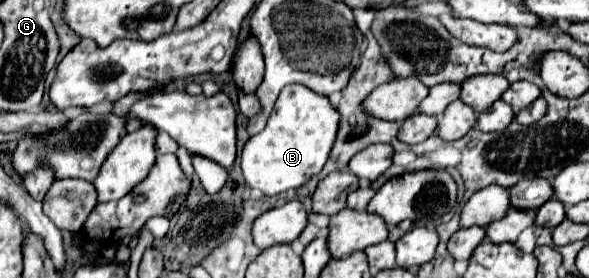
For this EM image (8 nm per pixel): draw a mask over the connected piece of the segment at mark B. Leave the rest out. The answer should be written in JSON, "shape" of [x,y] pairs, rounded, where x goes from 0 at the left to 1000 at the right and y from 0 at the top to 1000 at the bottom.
{"shape":[[[513,302],[479,317],[452,460],[424,489],[411,540],[411,626],[424,676],[445,683],[452,705],[469,705],[492,676],[509,676],[530,626],[540,626],[560,554],[570,496],[574,410],[553,345],[523,324]]]}

